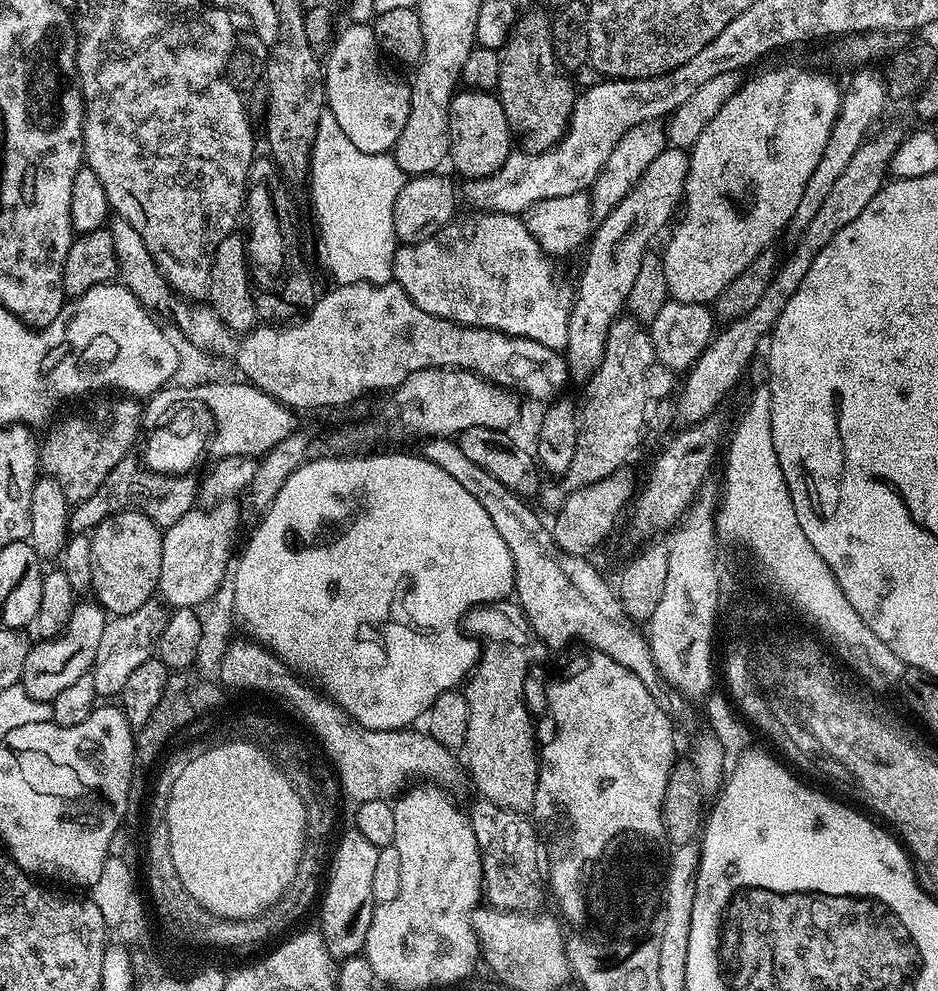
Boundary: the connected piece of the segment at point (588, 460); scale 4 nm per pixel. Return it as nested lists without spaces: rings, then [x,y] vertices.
[[[621,314],[616,317],[609,328],[601,364],[586,381],[588,401],[584,406],[582,404],[583,427],[579,429],[573,462],[570,464],[568,472],[562,476],[565,489],[582,488],[586,484],[598,482],[629,463],[628,459],[631,458],[632,451],[639,446],[640,439],[644,436],[644,411],[648,407],[650,408],[644,383],[647,370],[657,359],[656,352],[658,352],[658,348],[652,342],[649,329],[637,317],[631,314]]]

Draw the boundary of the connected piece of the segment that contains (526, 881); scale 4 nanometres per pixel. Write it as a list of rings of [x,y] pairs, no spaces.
[[[476,798],[472,804],[472,809],[467,809],[466,815],[480,851],[482,878],[484,879],[482,885],[483,899],[491,907],[497,908],[499,912],[535,913],[539,909],[536,907],[543,902],[544,896],[546,900],[546,892],[542,887],[542,848],[538,843],[536,825],[525,813],[503,808],[483,798]]]

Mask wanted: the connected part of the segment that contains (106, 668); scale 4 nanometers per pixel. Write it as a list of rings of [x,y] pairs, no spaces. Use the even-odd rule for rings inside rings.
[[[149,602],[138,606],[138,610],[125,616],[112,616],[105,623],[102,630],[102,642],[98,646],[98,654],[94,658],[90,673],[94,678],[94,690],[97,697],[119,697],[130,674],[134,674],[135,668],[142,666],[142,662],[153,659],[168,617],[169,613],[163,603]]]

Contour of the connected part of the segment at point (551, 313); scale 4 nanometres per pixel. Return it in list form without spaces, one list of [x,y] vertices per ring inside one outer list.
[[[478,211],[468,215],[472,216],[453,219],[426,242],[400,244],[392,280],[426,314],[564,350],[574,292],[560,288],[553,257],[542,250],[519,215]]]

